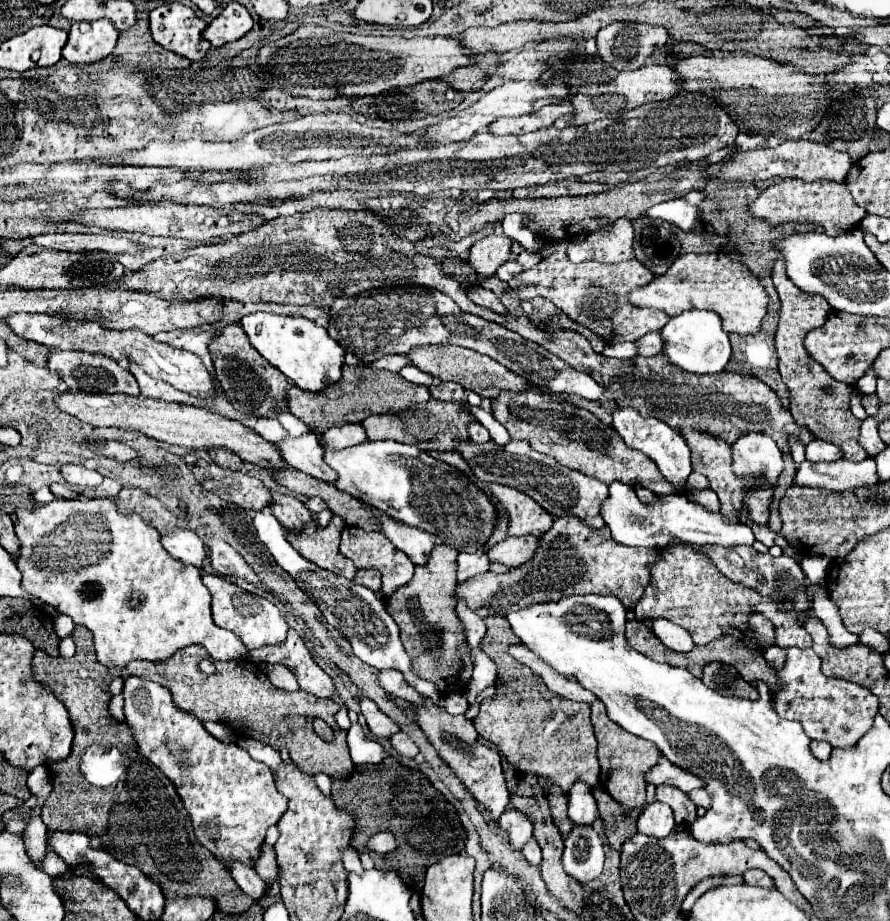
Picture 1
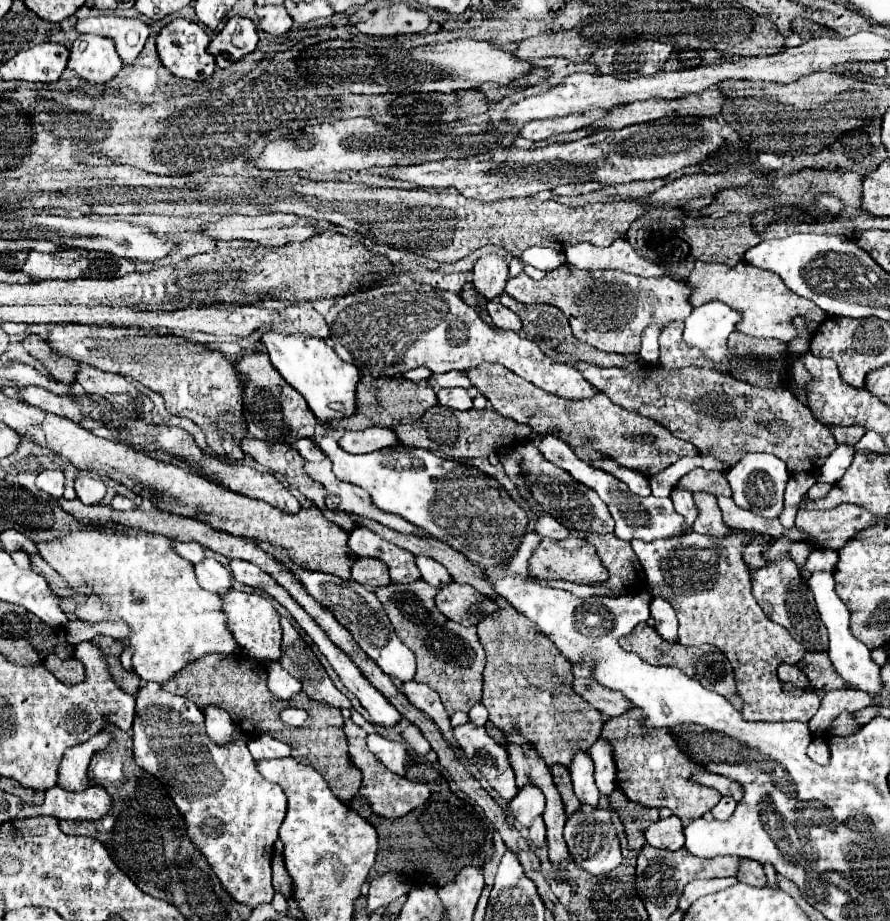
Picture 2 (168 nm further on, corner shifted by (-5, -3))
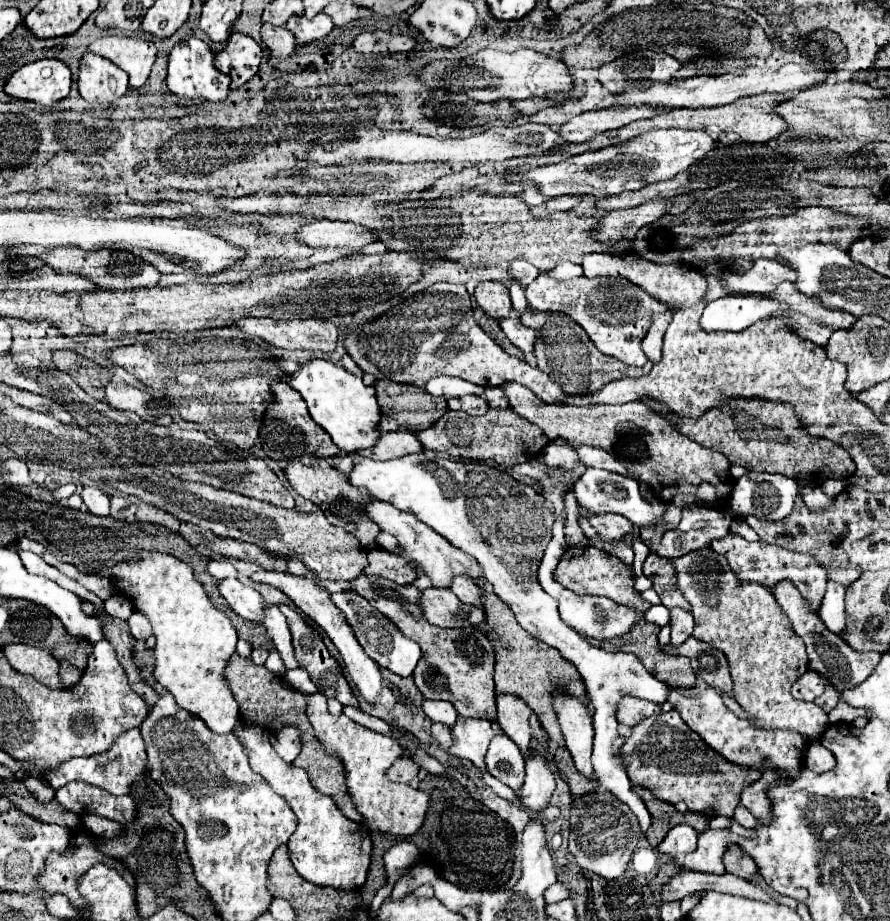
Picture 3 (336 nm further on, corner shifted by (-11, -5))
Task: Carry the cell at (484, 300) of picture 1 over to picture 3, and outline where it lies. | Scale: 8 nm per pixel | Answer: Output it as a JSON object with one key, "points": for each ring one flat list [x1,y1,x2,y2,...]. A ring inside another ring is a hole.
{"points":[[508,317,500,321,500,327,504,331,504,335,510,339,512,345,516,345,522,353,530,353,534,351,534,343,536,343,536,333,528,327,524,327,520,323,518,317]]}

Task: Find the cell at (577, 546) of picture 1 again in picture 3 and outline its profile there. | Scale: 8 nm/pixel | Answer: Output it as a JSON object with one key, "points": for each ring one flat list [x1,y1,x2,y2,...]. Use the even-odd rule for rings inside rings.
{"points":[[424,589,420,597,420,609,428,623,444,629,454,627,478,627,484,619,480,609,460,603,460,599,450,589]]}

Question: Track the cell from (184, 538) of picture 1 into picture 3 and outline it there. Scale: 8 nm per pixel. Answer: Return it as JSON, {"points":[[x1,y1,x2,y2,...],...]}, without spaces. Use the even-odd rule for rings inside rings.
{"points":[[224,579,218,585,222,597,228,601,228,605,246,621,262,623,264,621,264,609,266,601,254,587,242,585,238,579]]}

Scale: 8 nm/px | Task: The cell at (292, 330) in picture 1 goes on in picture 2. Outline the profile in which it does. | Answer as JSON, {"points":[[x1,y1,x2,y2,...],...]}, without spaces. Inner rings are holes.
{"points":[[264,331,262,343,270,355,270,363,284,377,288,385,292,385,306,399,308,407,314,411,320,423,330,419,342,419,352,415,356,409,356,383,360,379,360,371,356,365,342,361,332,347,326,345,324,339,306,335,306,333,290,333,282,335,276,331]]}

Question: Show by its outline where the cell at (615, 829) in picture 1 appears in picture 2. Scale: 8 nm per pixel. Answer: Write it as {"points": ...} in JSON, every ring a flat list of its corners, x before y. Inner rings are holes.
{"points":[[620,789,610,793,608,801,610,801,610,807,622,819,628,847,638,851,646,843,646,839,644,839,646,827,652,821,660,819,658,817,658,809,648,809,648,807,642,807,642,805,634,805,634,801,628,801,628,797]]}

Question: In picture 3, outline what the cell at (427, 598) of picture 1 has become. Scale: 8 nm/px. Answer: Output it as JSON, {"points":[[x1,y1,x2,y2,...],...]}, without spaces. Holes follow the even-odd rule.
{"points":[[358,575,356,579,350,581,350,591,362,595,364,599,368,599,368,603,378,609,382,615,386,615,406,637,414,639,420,649,422,649,422,659,420,665,414,669,414,681,416,687,422,691,422,695,426,699,438,699,438,701,448,701,454,705,454,709,458,711,458,715,470,719,488,719,488,721,496,721,496,699,494,699,494,649,492,643,488,641,488,637,476,629,470,627,470,633,462,633,460,629,440,629,440,627,432,627,424,617,422,611,418,607,420,603,420,591,414,585,396,585,392,581,384,581,382,577,374,577,374,575]]}

